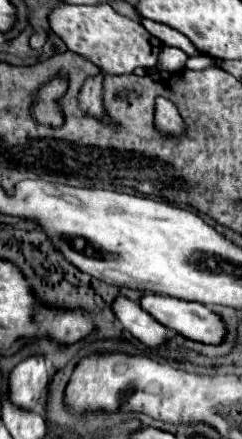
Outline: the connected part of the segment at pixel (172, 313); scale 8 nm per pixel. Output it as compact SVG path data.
M145 293L139 299L139 305L161 325L187 339L217 345L225 335L221 319L201 303L189 303L167 295Z

